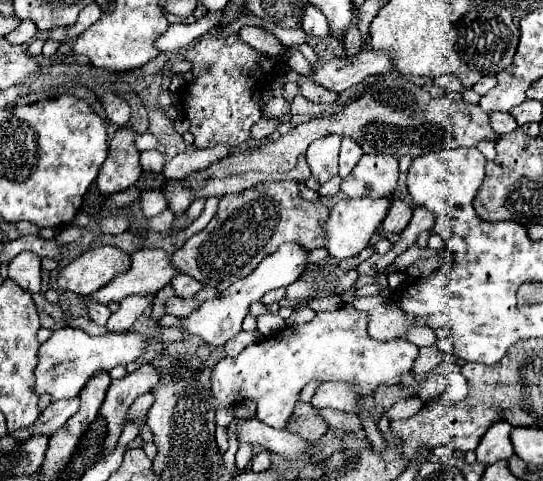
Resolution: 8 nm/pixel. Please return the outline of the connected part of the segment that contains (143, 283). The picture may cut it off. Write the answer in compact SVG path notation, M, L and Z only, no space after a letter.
M142 248L132 254L132 266L126 274L92 294L100 304L120 302L130 294L156 294L180 272L170 264L172 252L164 248Z

